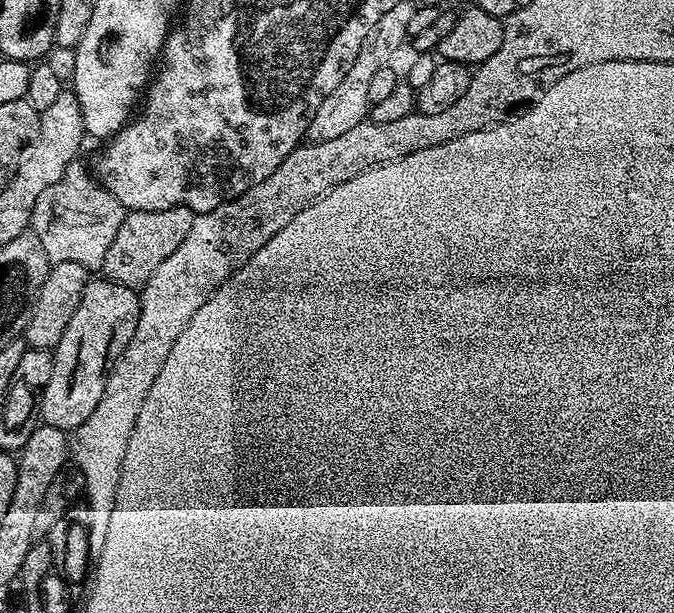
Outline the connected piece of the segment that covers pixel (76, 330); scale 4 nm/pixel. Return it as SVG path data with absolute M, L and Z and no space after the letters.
M107 278L89 279L86 290L82 294L82 302L78 302L78 310L74 310L74 318L66 325L66 334L56 344L52 352L54 370L50 373L50 383L40 399L40 418L43 423L71 433L90 414L94 414L94 406L102 399L102 390L106 390L106 378L112 371L112 363L126 350L130 338L134 338L134 330L138 326L140 313L140 292L135 288L127 288Z

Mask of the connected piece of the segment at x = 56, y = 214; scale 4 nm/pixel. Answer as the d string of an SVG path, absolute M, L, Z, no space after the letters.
M79 159L72 160L70 166L66 166L66 174L62 174L54 186L38 194L30 231L38 234L52 264L78 262L83 268L100 270L104 266L106 250L110 250L110 242L114 242L114 234L118 234L118 226L122 226L126 210L114 194L98 183L89 165L87 168L80 163Z

